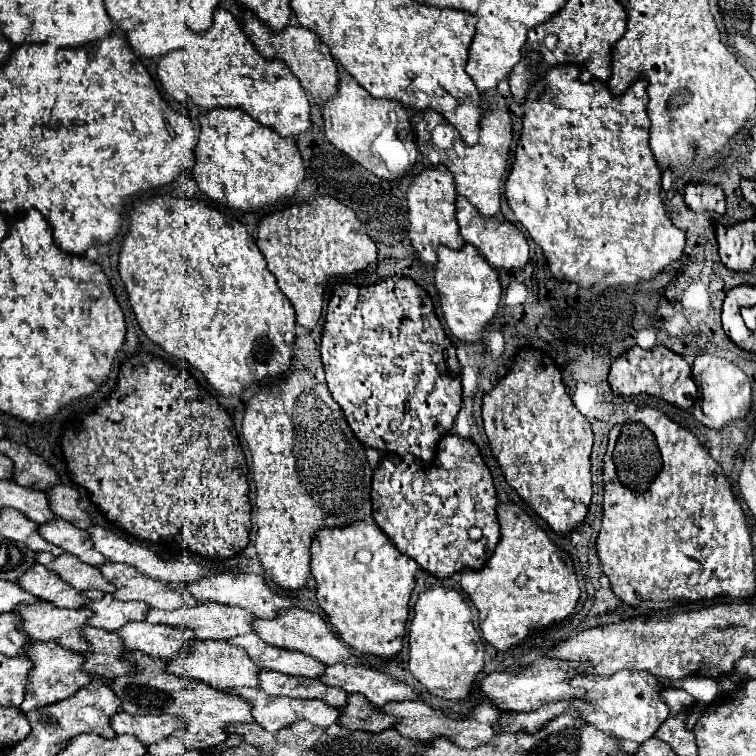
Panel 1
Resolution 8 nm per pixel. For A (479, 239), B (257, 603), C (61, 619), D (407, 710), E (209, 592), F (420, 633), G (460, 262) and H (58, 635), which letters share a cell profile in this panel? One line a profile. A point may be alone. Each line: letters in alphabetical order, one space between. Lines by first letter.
A
B E
C H
D
F
G

